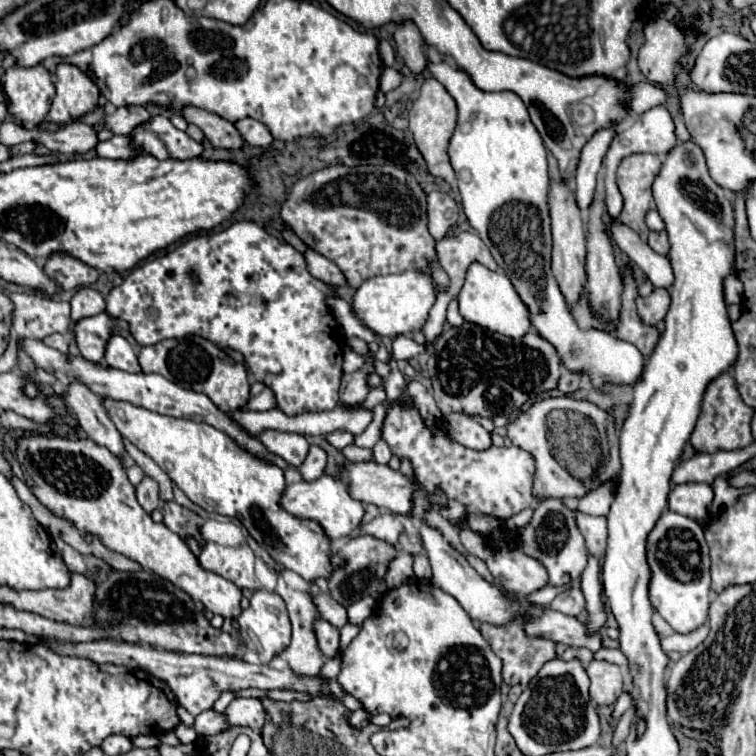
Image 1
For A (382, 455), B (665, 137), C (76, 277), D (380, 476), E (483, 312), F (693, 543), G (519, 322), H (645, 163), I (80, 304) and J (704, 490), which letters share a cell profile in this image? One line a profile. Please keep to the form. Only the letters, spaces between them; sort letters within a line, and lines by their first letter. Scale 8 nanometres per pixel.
A
B
C
D
E G
F
H
I
J

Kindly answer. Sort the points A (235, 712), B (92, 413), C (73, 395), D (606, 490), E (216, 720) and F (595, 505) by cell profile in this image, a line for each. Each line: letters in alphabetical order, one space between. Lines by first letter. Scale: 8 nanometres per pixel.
A
B C
D F
E

